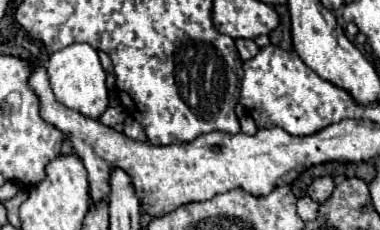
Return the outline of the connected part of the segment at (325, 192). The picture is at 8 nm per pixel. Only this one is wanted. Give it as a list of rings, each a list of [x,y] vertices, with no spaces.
[[[328,175],[326,177],[316,177],[312,181],[312,185],[308,187],[308,195],[312,199],[316,199],[318,203],[324,203],[332,195],[332,191],[334,191],[334,179],[328,177]]]

